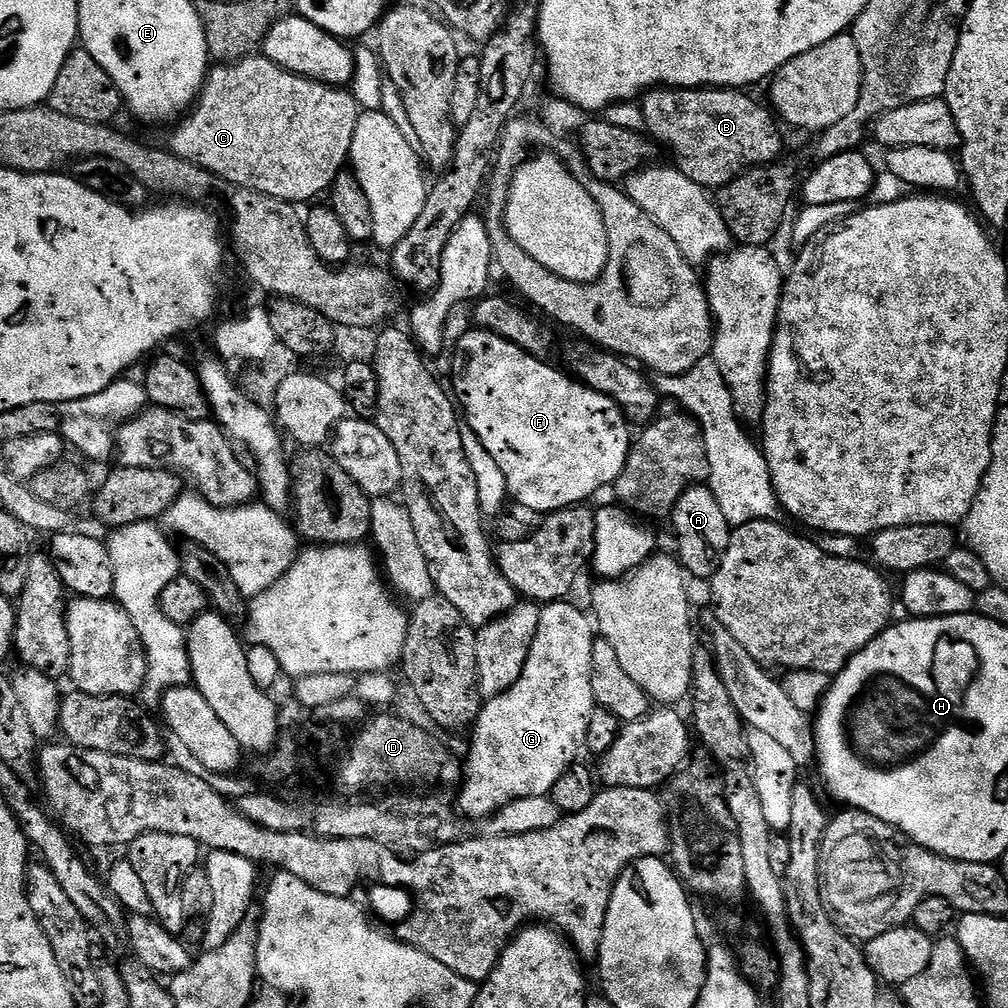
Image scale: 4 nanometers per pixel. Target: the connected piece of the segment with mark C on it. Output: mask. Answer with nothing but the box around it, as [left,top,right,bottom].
[167,54,346,205]

